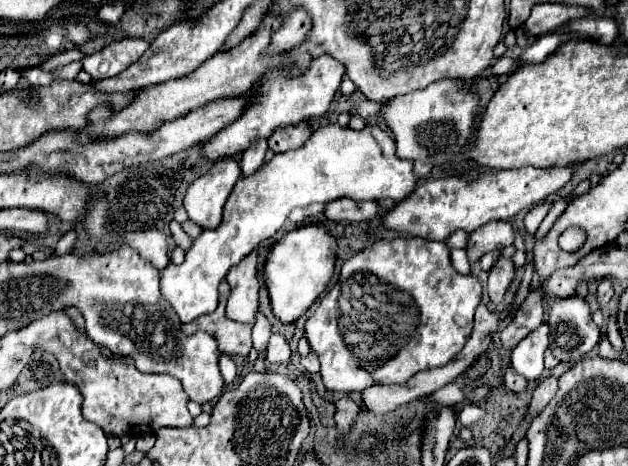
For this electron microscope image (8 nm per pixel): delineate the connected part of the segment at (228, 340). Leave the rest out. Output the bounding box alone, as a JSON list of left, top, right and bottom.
[182,281,252,357]

